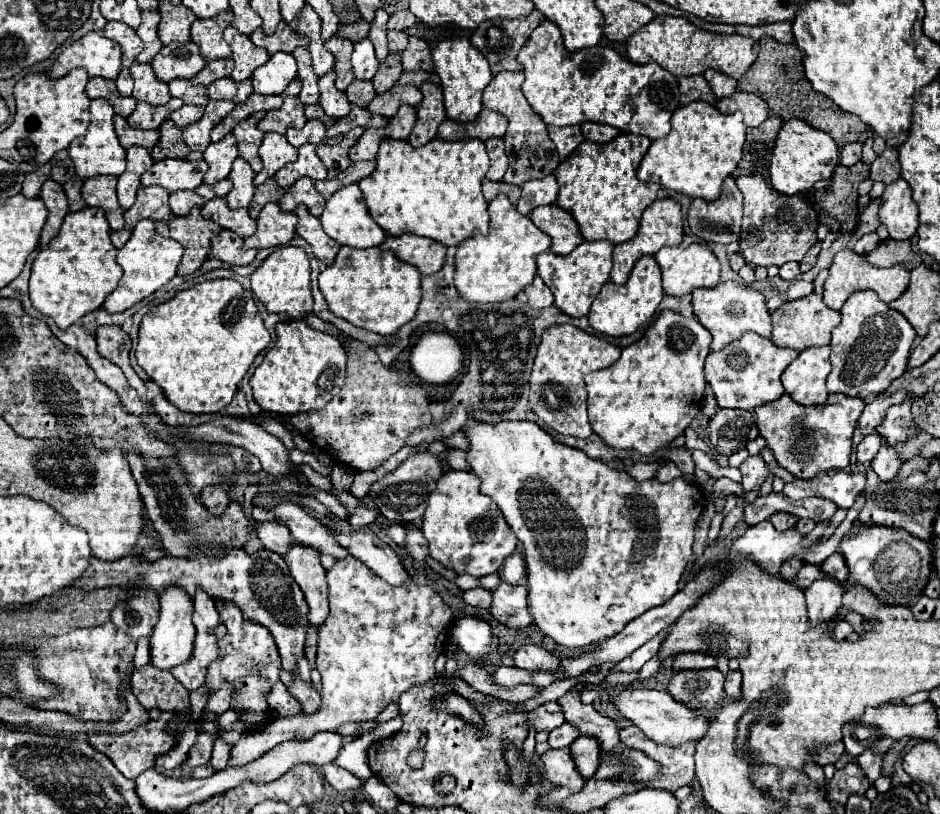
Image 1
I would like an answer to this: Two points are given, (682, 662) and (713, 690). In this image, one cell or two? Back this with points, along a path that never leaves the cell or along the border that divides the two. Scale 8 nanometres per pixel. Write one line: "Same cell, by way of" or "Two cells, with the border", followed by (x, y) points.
Two cells, with the border (672, 673), (716, 667)

